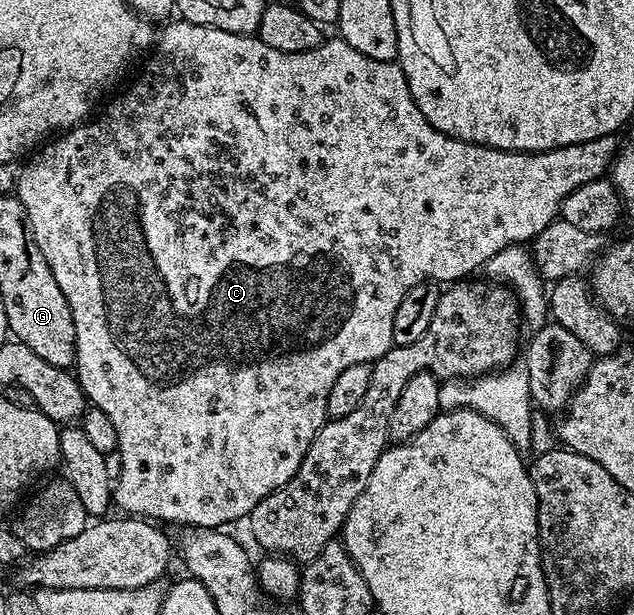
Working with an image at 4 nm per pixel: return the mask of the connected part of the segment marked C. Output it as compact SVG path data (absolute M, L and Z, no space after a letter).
M175 19L175 20L172 20L172 21L171 21L171 22L170 22L170 23L167 23L167 24L171 24L171 23L172 23L172 25L167 25L167 26L165 26L165 27L164 27L164 29L163 29L163 34L161 34L161 35L160 35L160 37L159 37L159 50L157 50L157 51L156 51L156 53L155 53L155 58L153 58L153 59L152 59L152 61L151 61L151 62L149 62L149 63L148 63L148 65L147 65L147 70L145 70L145 71L144 71L144 73L143 73L143 74L141 74L141 75L140 75L140 77L139 77L139 78L137 78L137 79L136 79L136 81L135 81L135 82L133 82L133 83L132 83L132 85L131 85L131 90L129 90L129 91L128 91L128 93L127 93L127 94L125 94L125 95L124 95L124 97L119 97L119 98L117 98L117 99L116 99L116 101L115 101L115 102L113 102L113 103L112 103L112 105L111 105L111 106L109 106L109 107L108 107L108 109L107 109L107 117L103 117L103 118L101 118L101 119L100 119L100 121L95 121L95 120L92 120L92 121L91 121L91 122L90 122L90 123L84 123L84 124L81 124L81 125L79 125L79 126L76 126L76 127L75 127L75 128L73 128L73 129L71 129L71 130L68 130L68 131L67 131L67 132L64 132L64 133L63 133L63 134L62 134L62 135L59 135L59 136L56 136L56 137L55 137L55 138L54 138L54 139L51 139L51 140L48 140L48 141L47 141L47 142L46 142L46 144L44 144L44 145L43 145L43 146L42 146L42 148L40 148L40 149L39 149L39 150L38 150L38 152L36 152L36 153L35 153L35 154L34 154L34 156L32 156L32 157L31 157L31 158L30 158L30 160L28 160L28 161L27 161L27 162L26 162L26 164L27 164L27 163L28 163L28 165L27 165L27 166L25 166L25 167L24 167L24 169L23 169L23 170L21 170L21 171L20 171L20 173L19 173L19 190L17 190L17 196L18 196L18 199L19 199L19 201L20 201L20 203L22 203L22 204L23 204L23 206L24 206L24 207L25 207L25 211L26 211L26 212L27 212L27 223L28 223L28 226L29 226L29 228L30 228L30 230L31 230L31 235L32 235L32 237L34 237L34 238L35 238L35 243L36 243L36 247L37 247L37 249L38 249L38 253L39 253L39 254L40 254L40 255L41 255L41 256L43 256L43 257L44 257L44 259L45 259L45 263L49 263L49 267L50 267L50 268L51 268L51 270L52 270L52 271L53 271L53 279L57 279L57 287L61 287L61 295L65 295L65 299L66 299L66 300L67 300L67 302L68 302L68 303L69 303L69 311L70 311L70 312L71 312L71 314L72 314L72 315L73 315L73 327L74 327L74 328L75 328L75 363L74 363L74 366L73 366L73 369L74 369L74 372L75 372L75 373L76 373L76 374L77 374L77 380L78 380L78 382L79 382L79 385L80 385L80 386L81 386L81 387L82 387L82 389L83 389L83 395L84 395L84 397L86 397L86 398L87 398L87 400L88 400L88 402L90 402L90 404L91 404L91 405L92 405L92 406L94 406L94 408L96 408L96 409L100 409L100 410L101 410L101 411L105 411L105 415L109 415L109 423L113 423L113 427L114 427L114 428L115 428L115 430L116 430L116 431L117 431L117 450L118 450L118 451L119 451L119 453L120 453L120 455L121 455L121 473L120 473L120 477L119 477L119 479L118 479L118 480L116 480L116 481L115 481L115 482L114 482L114 485L113 485L113 501L114 501L114 504L115 504L115 505L117 505L117 504L119 504L119 505L120 505L120 507L121 507L121 508L123 508L123 509L124 509L124 511L125 511L125 512L127 512L127 513L124 513L124 514L127 514L127 515L134 515L134 516L135 516L135 517L136 517L136 518L139 518L139 519L154 519L154 520L155 520L155 521L156 521L156 522L159 522L159 523L164 523L164 522L163 522L163 521L172 521L172 523L173 523L173 524L175 524L175 525L197 525L197 526L195 526L195 527L198 527L198 528L199 528L199 529L200 529L200 530L218 530L218 529L219 529L219 528L220 528L220 527L223 527L223 526L225 526L225 525L223 525L223 524L225 524L225 523L226 523L226 521L235 521L235 520L237 520L237 519L238 519L238 517L243 517L243 518L246 518L246 517L247 517L247 516L248 516L248 515L250 515L250 514L251 514L251 512L252 512L252 511L253 511L253 507L257 507L257 503L261 503L261 499L262 499L262 498L263 498L263 497L267 497L267 496L268 496L268 495L269 495L269 494L271 494L271 493L272 493L272 491L273 491L273 490L275 490L275 489L279 489L279 488L280 488L280 487L282 487L282 486L283 486L283 485L284 485L284 484L285 484L285 483L289 483L289 479L293 479L293 475L294 475L294 474L295 474L295 472L296 472L296 471L297 471L297 467L301 467L301 463L302 463L302 462L303 462L303 460L304 460L304 459L305 459L305 455L306 455L306 454L307 454L307 452L308 452L308 451L309 451L309 447L310 447L310 446L311 446L311 441L312 441L312 440L313 440L313 438L315 438L315 437L316 437L316 436L317 436L317 435L318 435L318 434L319 434L319 428L320 428L320 427L322 427L322 426L323 426L323 425L325 425L325 424L327 424L327 422L328 422L328 420L329 420L329 416L328 416L328 413L327 413L327 407L326 407L326 401L327 401L327 400L328 400L328 399L329 399L329 393L330 393L330 388L331 388L331 387L333 387L333 383L335 383L335 382L336 382L336 380L337 380L337 377L338 377L338 376L339 376L339 375L341 375L341 373L342 373L342 372L343 372L343 371L345 371L345 369L346 369L346 368L347 368L347 367L353 367L353 366L354 366L354 365L355 365L355 364L363 364L363 365L366 365L366 364L368 364L368 363L374 363L374 362L376 362L376 361L380 361L380 359L382 359L382 357L383 357L383 356L385 356L385 355L386 355L386 354L387 354L387 352L389 352L389 350L391 350L391 348L392 348L392 347L393 347L393 346L394 346L394 345L395 345L395 341L394 341L394 337L393 337L393 321L394 321L394 315L396 315L396 313L397 313L397 309L398 309L398 308L399 308L399 306L400 306L400 305L401 305L401 301L402 301L402 299L403 299L403 296L404 296L404 295L406 295L406 293L407 293L407 292L409 292L409 290L410 290L410 289L411 289L411 288L412 288L412 287L414 287L414 285L415 285L415 284L421 284L421 283L423 283L423 282L430 282L430 281L432 281L432 282L436 282L436 283L455 283L455 282L458 282L458 281L459 281L459 280L460 280L460 279L467 279L467 276L469 276L469 275L470 275L470 273L471 273L471 272L473 272L473 271L474 271L474 269L480 269L480 270L482 270L482 269L483 269L483 268L484 268L484 266L486 266L486 264L487 264L487 262L488 262L488 261L490 261L490 260L491 260L491 257L492 257L492 256L493 256L493 255L497 255L497 254L498 254L498 253L500 253L500 252L501 252L501 251L502 251L502 250L503 250L503 249L506 249L506 248L507 248L507 246L509 246L509 245L513 245L513 244L516 244L516 243L527 243L527 242L530 242L530 241L531 241L531 240L532 240L532 239L533 239L533 238L534 238L534 237L535 237L535 236L537 236L537 234L539 234L539 233L540 233L540 232L541 232L541 231L545 231L545 227L549 227L549 226L550 226L550 225L551 225L551 223L552 223L552 221L554 221L554 220L556 220L556 218L558 218L558 217L559 217L559 216L560 216L560 213L561 213L561 204L562 204L562 202L563 202L563 199L564 199L564 198L566 198L566 197L567 197L567 196L568 196L568 194L570 194L570 193L571 193L571 192L572 192L572 190L574 190L574 189L575 189L575 188L576 188L576 187L577 187L577 186L581 186L581 185L584 185L584 184L585 184L585 183L589 183L589 182L590 182L590 181L597 181L597 180L600 180L600 178L602 178L602 177L603 177L603 176L604 176L604 173L605 173L605 172L606 172L606 171L607 171L607 170L608 170L608 167L609 167L609 166L610 166L610 162L611 162L611 160L612 160L612 157L613 157L613 148L614 148L614 147L615 147L615 146L616 146L616 143L617 143L617 141L615 141L615 140L616 140L616 138L615 138L615 137L614 137L614 136L609 136L609 137L602 137L602 138L601 138L601 139L589 139L589 140L588 140L588 141L586 141L586 142L585 142L585 143L577 143L577 144L576 144L576 145L566 145L566 146L565 146L565 147L557 147L557 148L556 148L556 149L545 149L545 150L543 150L543 152L542 152L542 153L516 153L516 152L514 152L514 151L508 151L508 150L505 150L505 149L492 149L492 148L491 148L491 146L490 146L490 145L474 145L474 144L473 144L473 143L469 143L469 142L468 142L468 141L462 141L462 140L461 140L461 139L457 139L457 138L456 138L456 137L450 137L450 136L449 136L449 135L445 135L445 134L444 134L444 133L442 133L442 132L441 132L441 131L437 131L437 127L433 127L433 126L432 126L432 125L431 125L431 124L430 124L430 123L429 123L429 119L425 119L425 115L421 115L421 111L420 111L420 110L419 110L419 108L418 108L418 107L417 107L417 103L413 103L413 99L412 99L412 98L411 98L411 92L410 92L410 91L409 91L409 83L408 83L408 82L407 82L407 80L406 80L406 79L405 79L405 75L404 75L404 74L403 74L403 68L401 68L401 66L400 66L400 65L399 65L399 64L398 64L398 63L396 63L396 62L395 62L395 61L378 61L378 60L377 60L377 59L369 59L369 55L361 55L361 51L357 51L357 50L356 50L356 49L354 49L354 48L353 48L353 47L349 47L349 43L345 43L345 42L344 42L344 41L343 41L343 40L341 40L341 39L334 39L334 40L335 40L335 41L331 41L331 39L327 39L327 40L324 40L324 42L323 42L323 44L322 44L322 45L318 45L318 46L317 46L317 47L316 47L316 48L315 48L315 49L310 49L310 50L309 50L309 51L301 51L301 52L300 52L300 53L286 53L286 52L285 52L285 51L273 51L273 47L265 47L265 43L261 43L261 42L260 42L260 41L259 41L259 39L258 39L258 36L255 36L255 35L248 35L248 34L245 34L245 33L230 33L230 32L229 32L229 31L221 31L221 30L220 30L220 29L212 29L212 28L210 28L210 27L208 27L208 26L206 26L206 25L194 25L194 24L193 24L193 23L189 23L189 22L188 22L188 21L184 21L184 20L182 20L182 19Z

